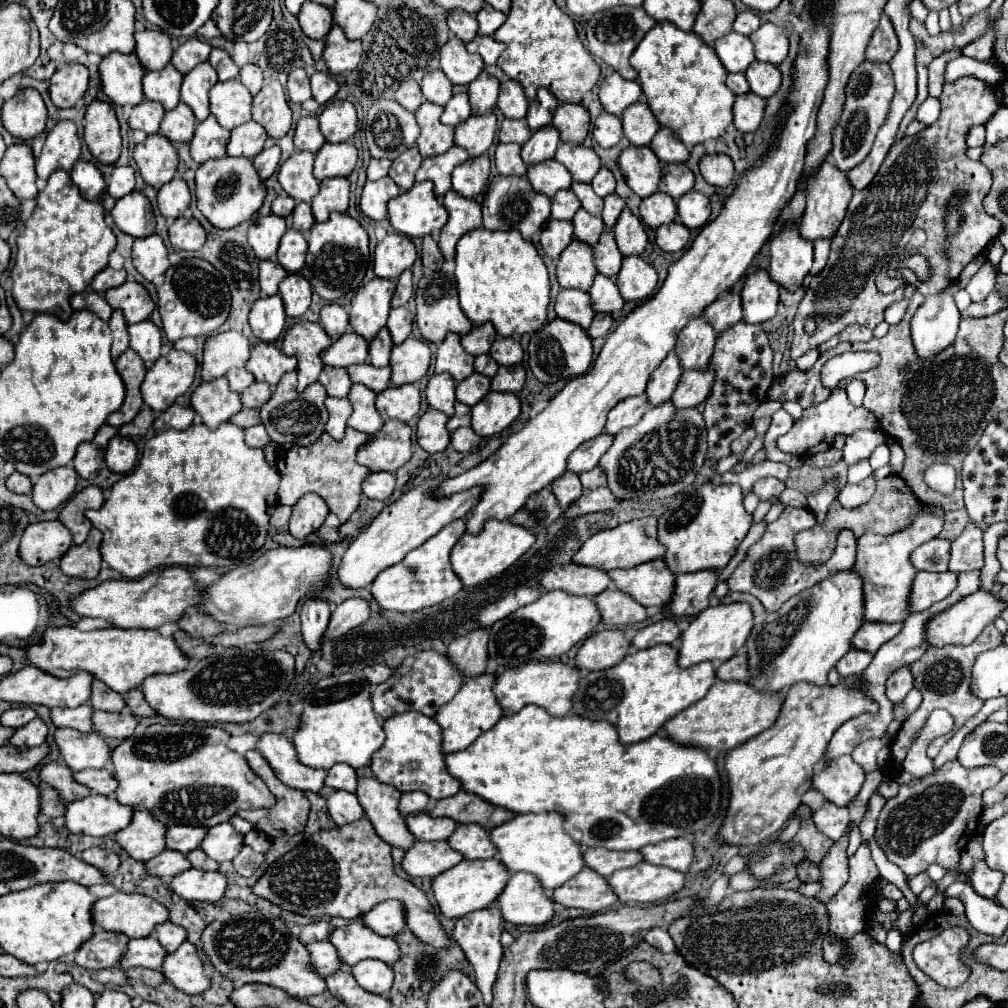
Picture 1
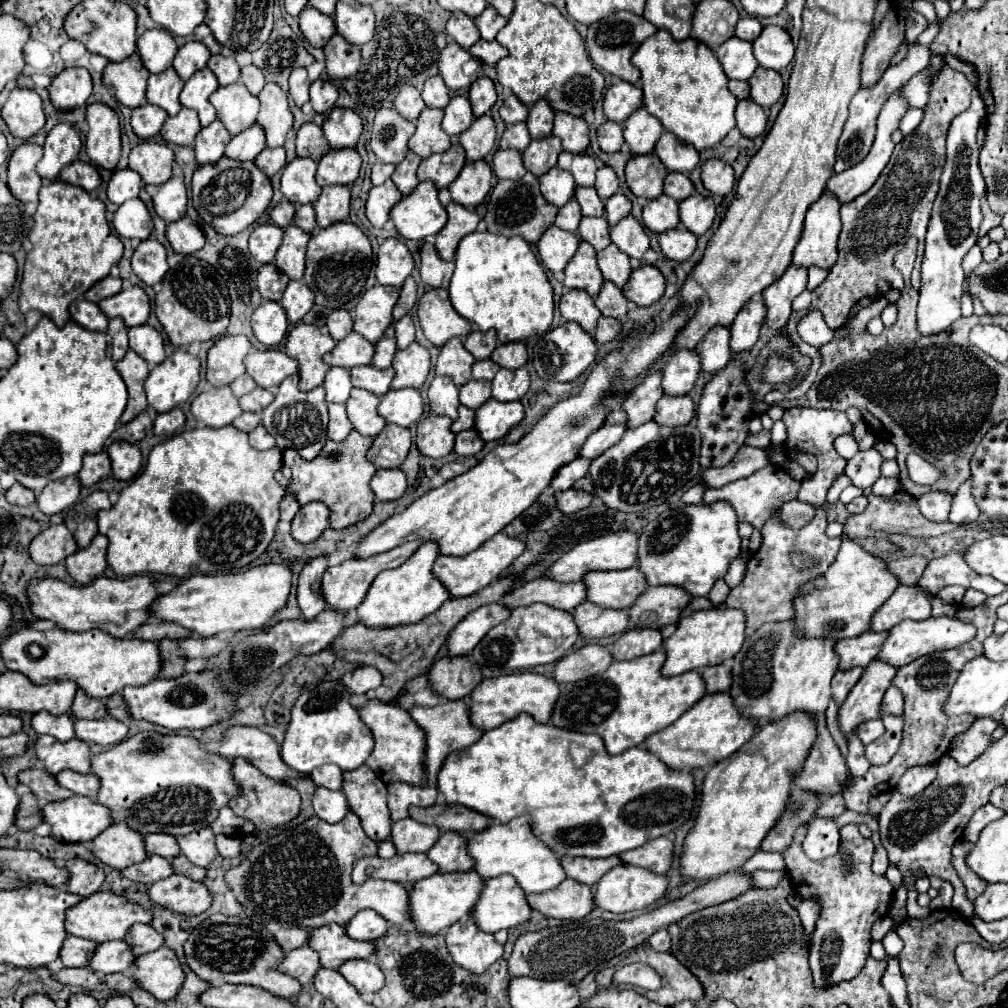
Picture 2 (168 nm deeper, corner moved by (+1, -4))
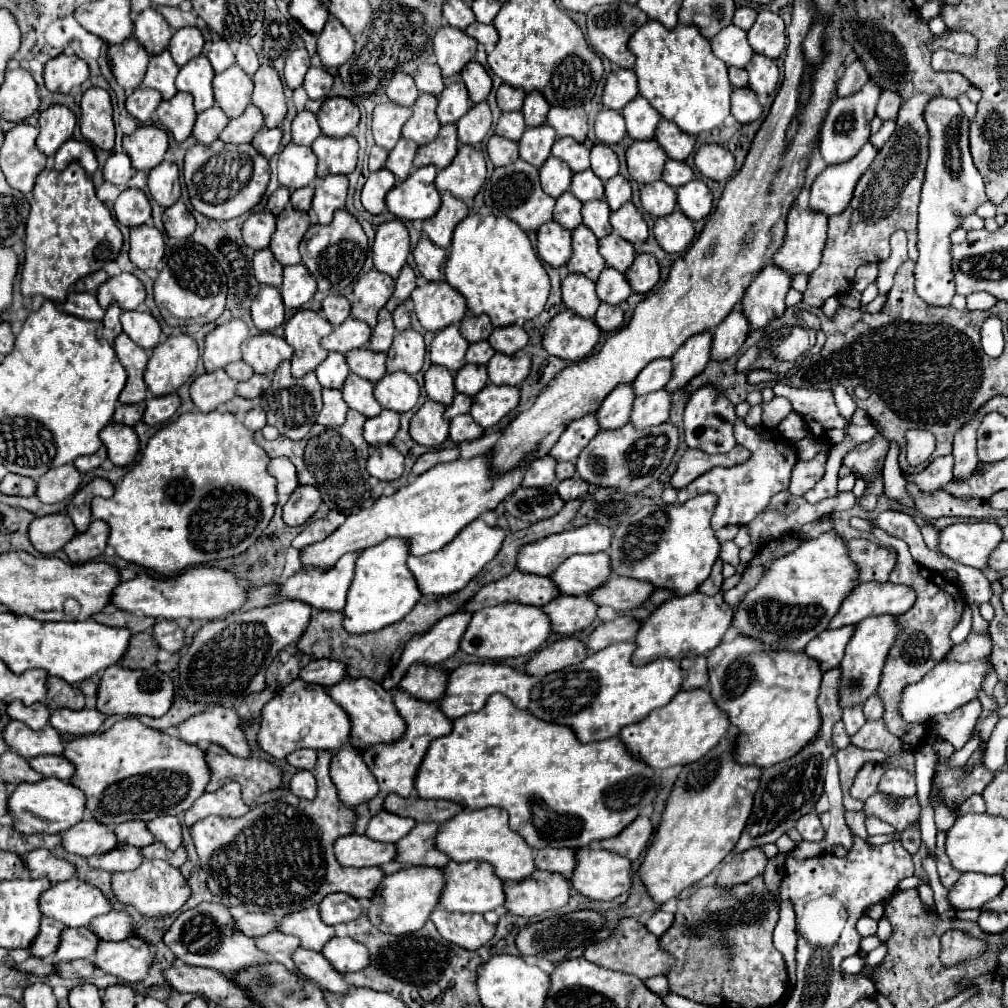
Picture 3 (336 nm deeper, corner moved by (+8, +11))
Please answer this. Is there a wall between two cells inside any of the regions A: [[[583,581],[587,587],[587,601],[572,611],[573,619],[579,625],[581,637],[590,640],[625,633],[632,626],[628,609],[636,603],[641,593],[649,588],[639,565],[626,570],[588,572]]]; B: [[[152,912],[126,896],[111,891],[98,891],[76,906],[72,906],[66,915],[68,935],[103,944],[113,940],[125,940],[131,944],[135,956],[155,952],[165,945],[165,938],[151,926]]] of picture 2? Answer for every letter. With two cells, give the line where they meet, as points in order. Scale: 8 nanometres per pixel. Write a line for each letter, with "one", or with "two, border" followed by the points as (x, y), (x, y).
A: two, border (587, 601), (592, 601), (601, 606), (625, 608), (627, 610)
B: two, border (150, 924), (136, 922), (128, 930), (127, 936), (124, 938)

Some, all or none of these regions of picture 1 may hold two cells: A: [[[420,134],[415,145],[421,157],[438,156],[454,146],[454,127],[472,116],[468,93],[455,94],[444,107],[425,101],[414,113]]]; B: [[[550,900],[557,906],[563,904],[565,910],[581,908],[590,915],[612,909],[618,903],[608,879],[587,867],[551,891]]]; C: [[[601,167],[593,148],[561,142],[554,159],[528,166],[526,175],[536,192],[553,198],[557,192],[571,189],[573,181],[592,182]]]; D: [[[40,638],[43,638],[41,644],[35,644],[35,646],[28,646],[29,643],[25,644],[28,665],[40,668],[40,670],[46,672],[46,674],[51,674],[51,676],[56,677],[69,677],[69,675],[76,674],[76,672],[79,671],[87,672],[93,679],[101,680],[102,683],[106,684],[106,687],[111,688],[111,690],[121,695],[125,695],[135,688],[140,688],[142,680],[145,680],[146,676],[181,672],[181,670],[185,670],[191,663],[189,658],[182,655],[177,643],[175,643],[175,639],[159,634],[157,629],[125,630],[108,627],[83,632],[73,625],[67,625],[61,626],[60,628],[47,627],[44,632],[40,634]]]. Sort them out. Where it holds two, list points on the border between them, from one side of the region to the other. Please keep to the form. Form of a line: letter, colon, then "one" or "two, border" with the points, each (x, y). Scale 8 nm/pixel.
A: two, border (444, 107), (439, 118), (443, 123), (453, 127)
B: one
C: two, border (554, 159), (570, 173), (573, 180)
D: one

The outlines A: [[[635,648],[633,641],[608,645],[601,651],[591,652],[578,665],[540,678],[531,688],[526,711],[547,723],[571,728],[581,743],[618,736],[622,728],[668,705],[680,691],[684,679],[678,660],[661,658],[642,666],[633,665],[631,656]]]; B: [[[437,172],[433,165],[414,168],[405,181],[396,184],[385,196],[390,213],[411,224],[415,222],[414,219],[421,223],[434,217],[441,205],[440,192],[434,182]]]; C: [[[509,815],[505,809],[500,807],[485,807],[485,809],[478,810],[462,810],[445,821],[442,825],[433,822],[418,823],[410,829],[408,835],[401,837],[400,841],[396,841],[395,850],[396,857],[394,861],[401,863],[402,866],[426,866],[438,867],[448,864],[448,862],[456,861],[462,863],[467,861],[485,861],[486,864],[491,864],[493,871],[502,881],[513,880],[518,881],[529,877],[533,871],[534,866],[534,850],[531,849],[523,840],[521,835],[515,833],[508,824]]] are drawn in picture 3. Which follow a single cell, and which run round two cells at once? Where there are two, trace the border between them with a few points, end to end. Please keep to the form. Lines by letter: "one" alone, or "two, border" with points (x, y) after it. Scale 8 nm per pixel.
A: one
B: one
C: two, border (439, 825), (434, 834), (432, 845), (450, 859)

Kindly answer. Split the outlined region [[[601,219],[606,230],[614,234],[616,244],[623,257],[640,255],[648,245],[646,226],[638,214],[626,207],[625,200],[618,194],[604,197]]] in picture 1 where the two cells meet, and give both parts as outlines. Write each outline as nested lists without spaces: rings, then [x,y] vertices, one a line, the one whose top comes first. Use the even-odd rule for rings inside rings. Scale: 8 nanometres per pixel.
[[[609,194],[604,197],[604,207],[600,218],[603,219],[606,230],[613,229],[624,208],[626,208],[625,200],[618,194]]]
[[[628,207],[624,208],[611,229],[623,257],[640,255],[644,252],[648,245],[645,230],[646,226],[639,215],[632,213]]]

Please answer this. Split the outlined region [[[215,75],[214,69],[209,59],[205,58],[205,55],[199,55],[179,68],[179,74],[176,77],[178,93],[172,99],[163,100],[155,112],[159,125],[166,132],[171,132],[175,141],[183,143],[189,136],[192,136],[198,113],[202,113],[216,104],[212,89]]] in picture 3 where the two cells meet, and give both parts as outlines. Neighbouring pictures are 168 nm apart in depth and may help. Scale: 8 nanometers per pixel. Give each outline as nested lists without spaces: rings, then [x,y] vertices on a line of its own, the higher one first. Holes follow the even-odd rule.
[[[199,55],[185,66],[179,68],[176,77],[176,88],[178,92],[190,93],[193,96],[195,112],[202,113],[215,102],[212,82],[214,79],[214,69],[205,55]]]
[[[178,92],[172,99],[163,100],[155,112],[159,125],[171,132],[175,141],[185,142],[195,126],[197,113],[193,96],[190,93]]]

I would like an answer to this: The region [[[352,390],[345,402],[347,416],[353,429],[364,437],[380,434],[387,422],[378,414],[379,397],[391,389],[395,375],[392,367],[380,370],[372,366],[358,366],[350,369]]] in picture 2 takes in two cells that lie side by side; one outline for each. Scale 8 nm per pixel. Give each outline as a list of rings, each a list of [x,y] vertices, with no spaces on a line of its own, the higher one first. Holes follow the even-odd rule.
[[[370,363],[368,366],[352,368],[350,373],[353,388],[362,388],[375,396],[382,397],[391,389],[395,370],[392,367],[380,370]]]
[[[353,387],[347,402],[345,402],[347,416],[353,429],[364,437],[374,439],[387,425],[384,418],[378,414],[378,404],[378,396],[368,392],[368,390]]]

